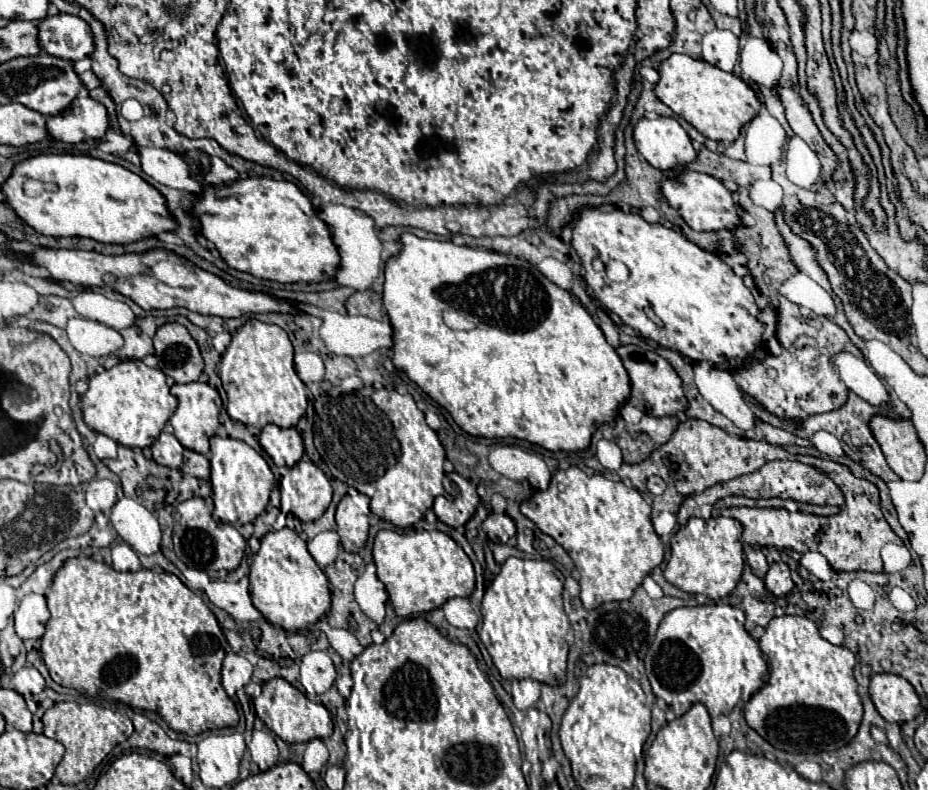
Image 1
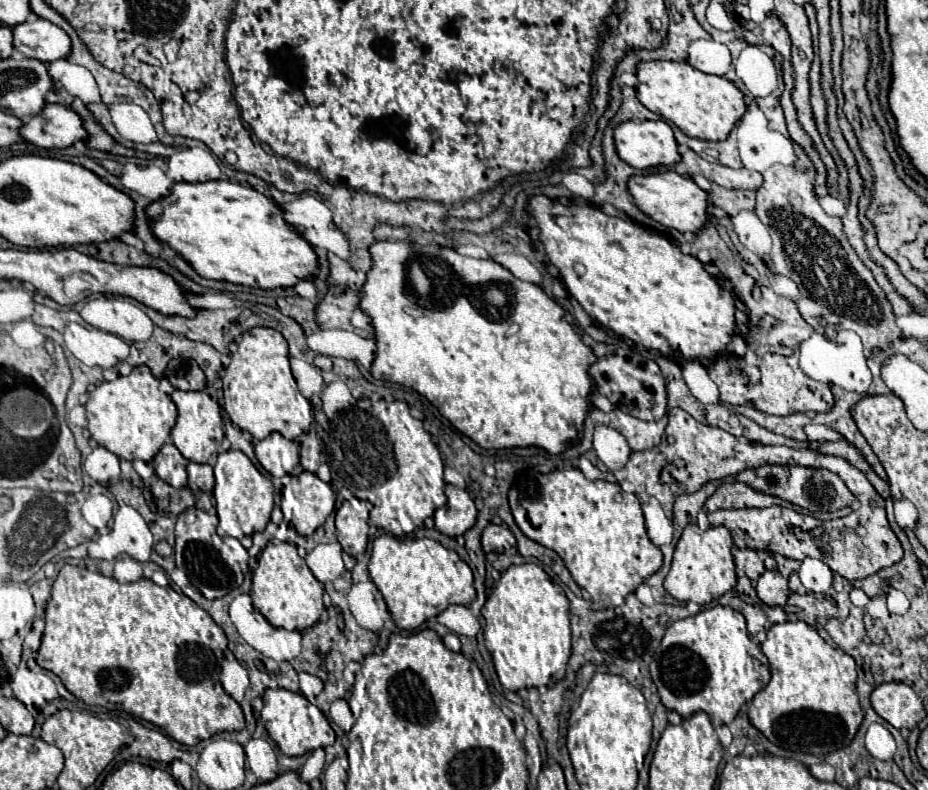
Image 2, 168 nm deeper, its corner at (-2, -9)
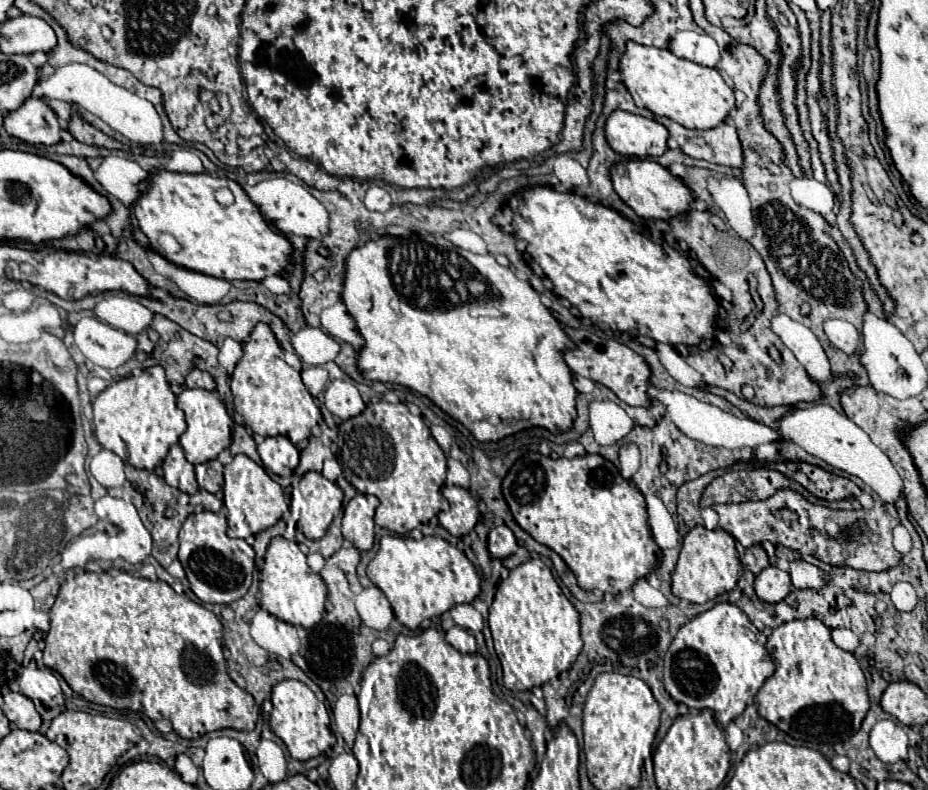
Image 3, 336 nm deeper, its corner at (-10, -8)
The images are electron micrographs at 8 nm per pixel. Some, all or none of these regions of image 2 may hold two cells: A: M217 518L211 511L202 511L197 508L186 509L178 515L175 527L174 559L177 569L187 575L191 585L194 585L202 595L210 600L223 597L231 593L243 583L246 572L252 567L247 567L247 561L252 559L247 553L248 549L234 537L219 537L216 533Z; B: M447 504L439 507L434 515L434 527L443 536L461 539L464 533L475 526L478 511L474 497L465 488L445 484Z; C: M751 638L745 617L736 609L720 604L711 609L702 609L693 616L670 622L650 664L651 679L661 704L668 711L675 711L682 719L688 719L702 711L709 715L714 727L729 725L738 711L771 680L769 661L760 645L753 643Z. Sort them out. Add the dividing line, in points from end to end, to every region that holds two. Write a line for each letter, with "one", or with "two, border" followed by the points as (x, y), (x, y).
A: one
B: one
C: one

